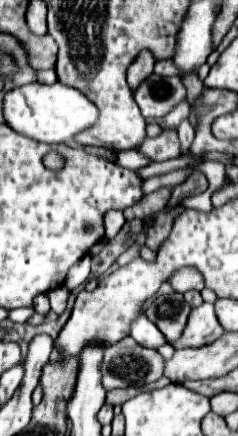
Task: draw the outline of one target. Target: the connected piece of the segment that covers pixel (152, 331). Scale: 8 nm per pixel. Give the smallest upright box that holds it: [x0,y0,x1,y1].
[131,316,167,348]

